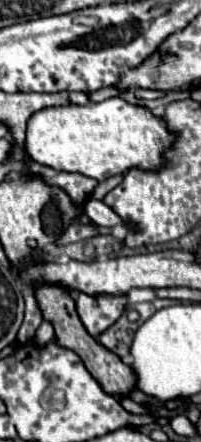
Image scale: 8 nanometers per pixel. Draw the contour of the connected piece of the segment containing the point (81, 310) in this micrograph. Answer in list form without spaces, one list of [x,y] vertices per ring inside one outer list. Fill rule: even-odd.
[[[87,294],[77,296],[77,314],[85,326],[85,330],[99,338],[109,326],[117,322],[117,318],[123,314],[123,308],[127,304],[125,296],[99,296],[91,298]]]

